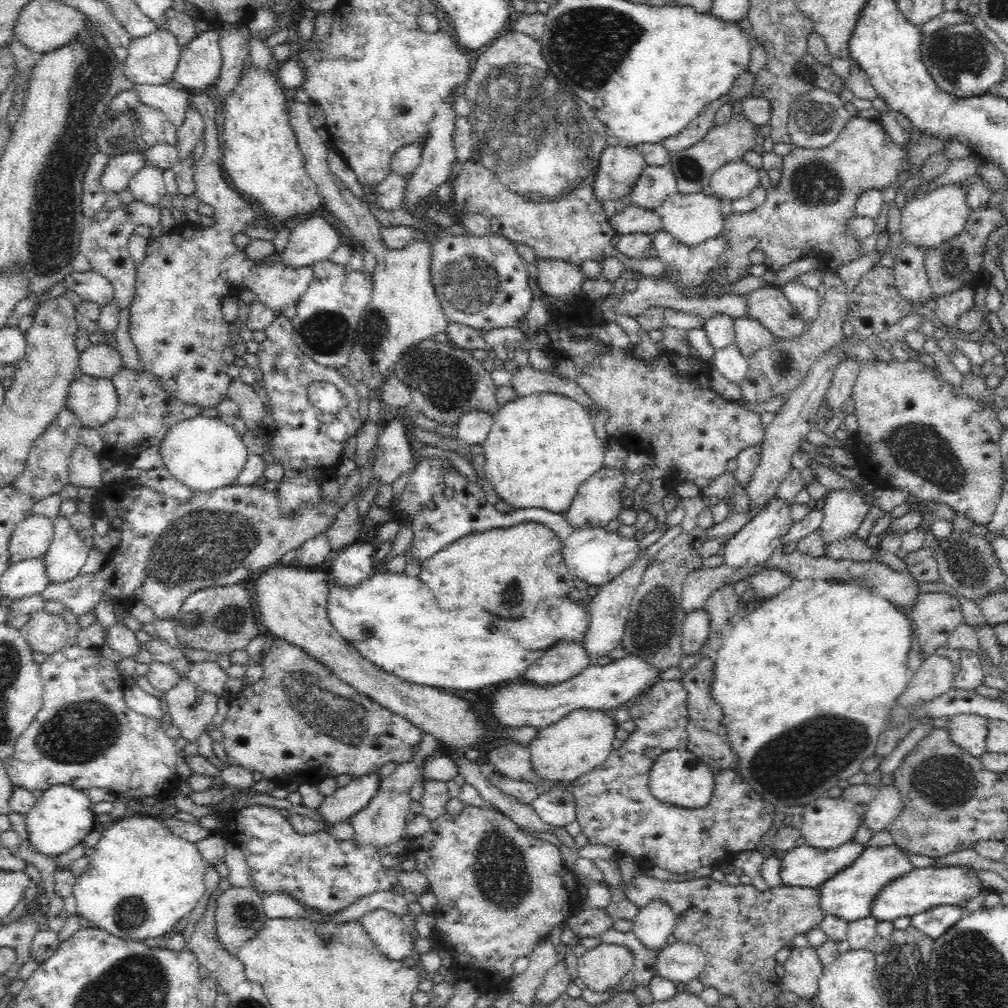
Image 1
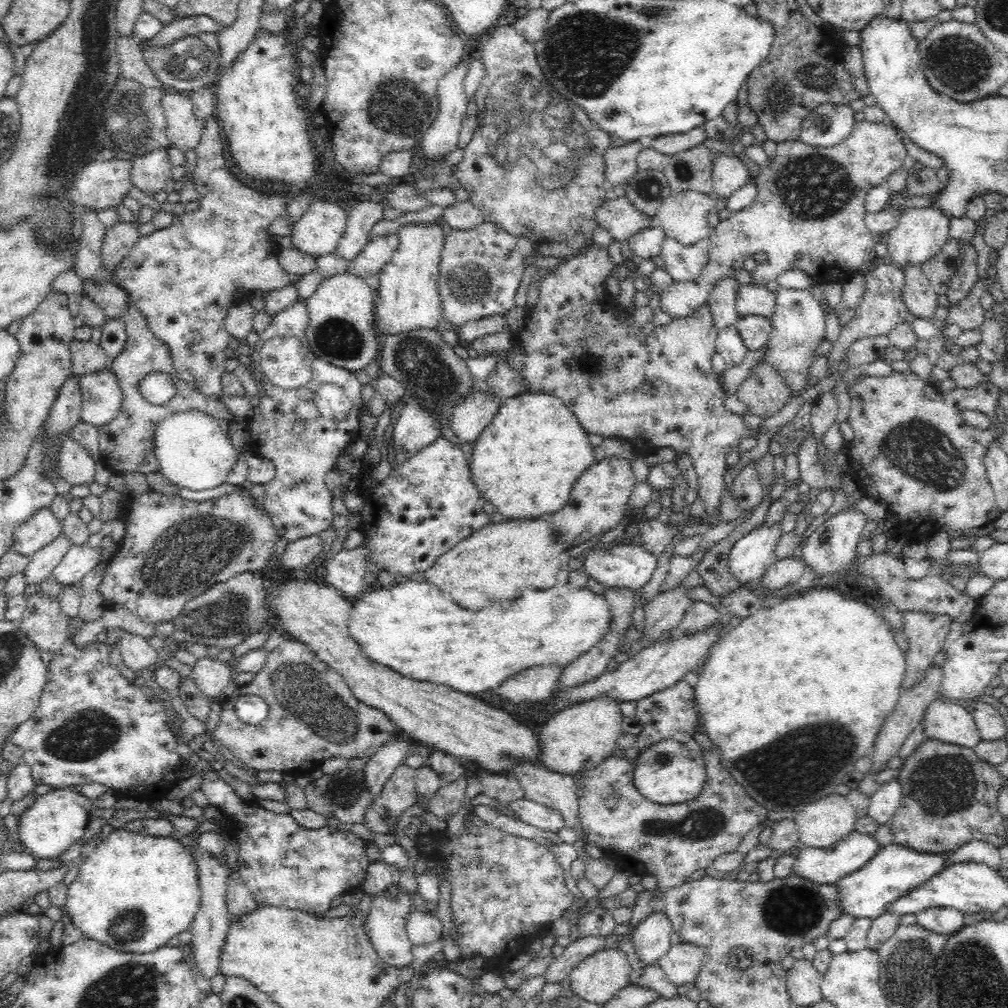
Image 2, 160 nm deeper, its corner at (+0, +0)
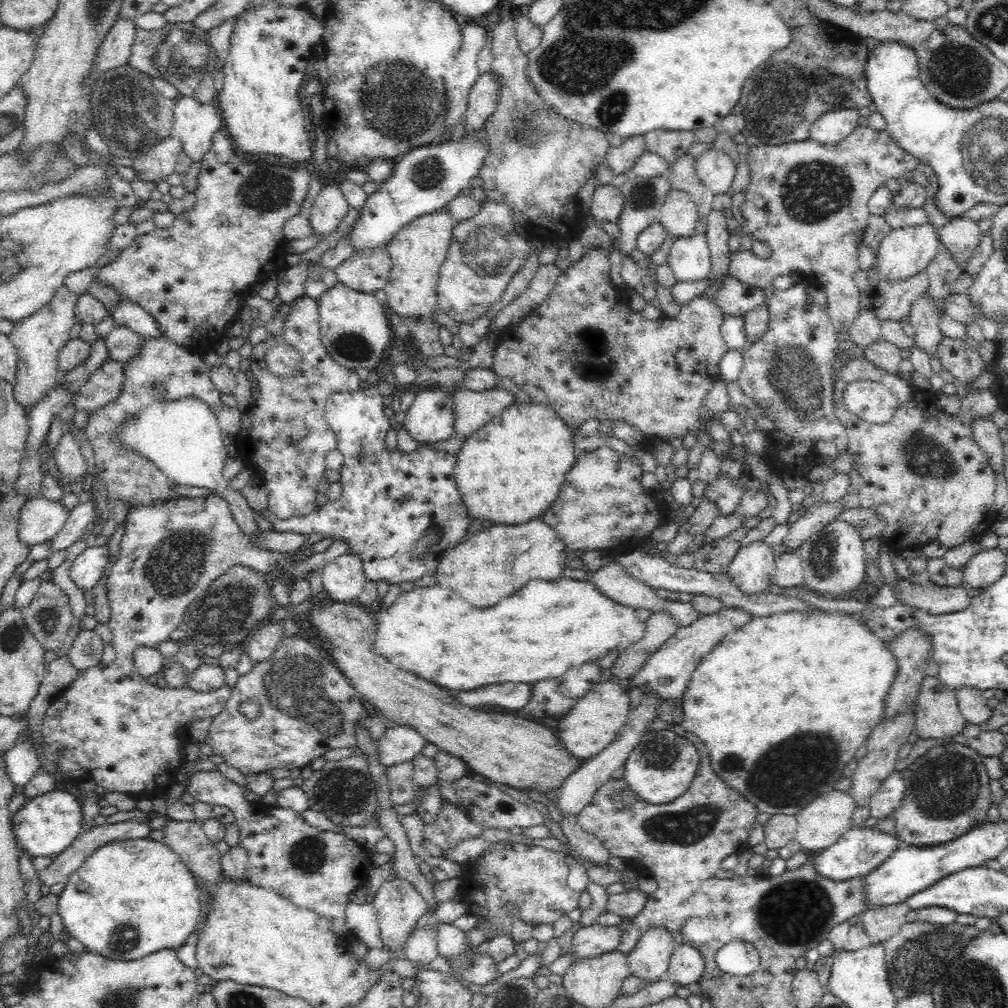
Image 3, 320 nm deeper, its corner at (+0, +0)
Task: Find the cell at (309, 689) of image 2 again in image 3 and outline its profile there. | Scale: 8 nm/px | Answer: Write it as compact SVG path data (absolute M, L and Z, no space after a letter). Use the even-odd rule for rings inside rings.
M291 635L290 637L282 639L280 644L278 644L274 652L267 659L254 663L252 670L250 670L248 674L240 675L238 682L236 682L236 686L231 688L231 698L225 705L224 711L213 720L208 730L205 743L212 747L214 755L222 757L228 765L238 768L238 770L245 775L259 772L264 773L267 770L272 770L272 768L288 768L288 770L291 770L292 768L299 767L302 769L304 766L308 766L313 759L324 756L324 754L330 750L336 750L336 748L352 748L353 750L357 750L358 741L356 741L355 728L358 725L364 725L364 727L366 727L365 721L369 713L369 708L357 695L356 690L350 685L350 682L346 679L344 673L342 673L336 665L330 662L319 644L312 640L307 641L296 635ZM247 701L256 703L258 704L258 707L260 707L260 716L256 716L254 720L249 720L240 711L240 706Z

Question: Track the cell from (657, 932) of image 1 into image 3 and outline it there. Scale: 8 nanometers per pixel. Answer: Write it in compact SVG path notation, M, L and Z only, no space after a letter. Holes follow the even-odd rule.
M652 928L640 936L636 947L627 954L632 975L648 983L664 978L672 957L675 941L666 928Z

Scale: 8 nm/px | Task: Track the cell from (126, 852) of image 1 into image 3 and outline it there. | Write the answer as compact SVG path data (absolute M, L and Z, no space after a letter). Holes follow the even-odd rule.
M134 839L134 840L120 840L120 842L110 842L96 849L94 854L86 858L84 864L77 868L72 874L69 874L66 880L66 886L62 892L57 895L57 914L62 919L64 924L63 930L66 932L66 937L72 937L81 942L85 949L89 952L96 953L102 957L107 957L110 960L138 960L152 955L154 952L162 950L174 949L178 950L182 946L192 932L194 926L198 924L200 918L200 887L196 884L197 880L190 872L190 869L183 860L168 848L167 844L162 841L155 841L153 839Z

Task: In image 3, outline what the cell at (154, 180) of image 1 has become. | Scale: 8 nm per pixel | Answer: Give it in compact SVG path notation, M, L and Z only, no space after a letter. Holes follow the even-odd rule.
M171 135L164 137L144 156L134 158L132 168L135 170L135 178L158 184L175 171L180 152L183 152L180 139Z

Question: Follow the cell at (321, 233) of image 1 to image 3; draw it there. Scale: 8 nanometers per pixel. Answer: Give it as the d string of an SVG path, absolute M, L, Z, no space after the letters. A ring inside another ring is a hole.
M327 181L310 208L308 220L313 234L322 240L325 236L336 231L348 211L349 205L338 184Z

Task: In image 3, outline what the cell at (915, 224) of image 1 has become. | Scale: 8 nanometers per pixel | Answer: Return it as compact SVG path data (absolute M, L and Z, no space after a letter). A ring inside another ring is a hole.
M931 223L892 229L888 236L880 242L877 255L880 275L886 278L889 284L899 284L912 276L916 276L918 272L925 270L928 264L934 260L934 256L938 252L938 246L940 246L938 230Z

